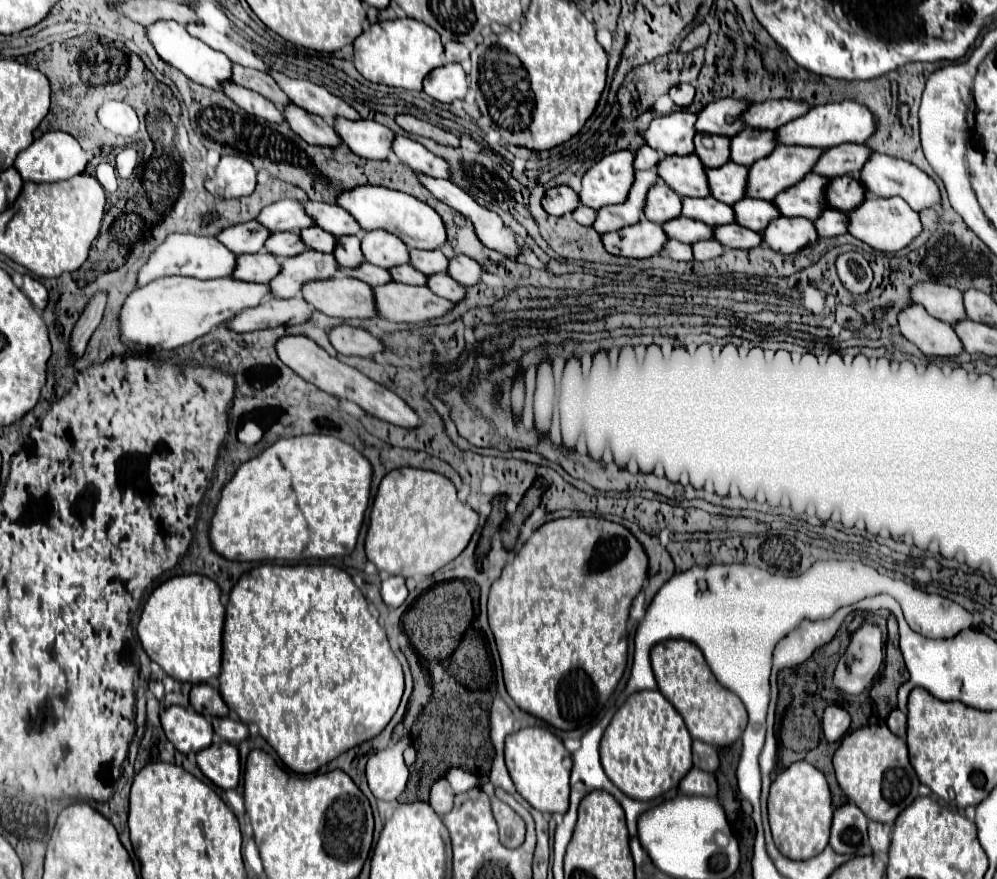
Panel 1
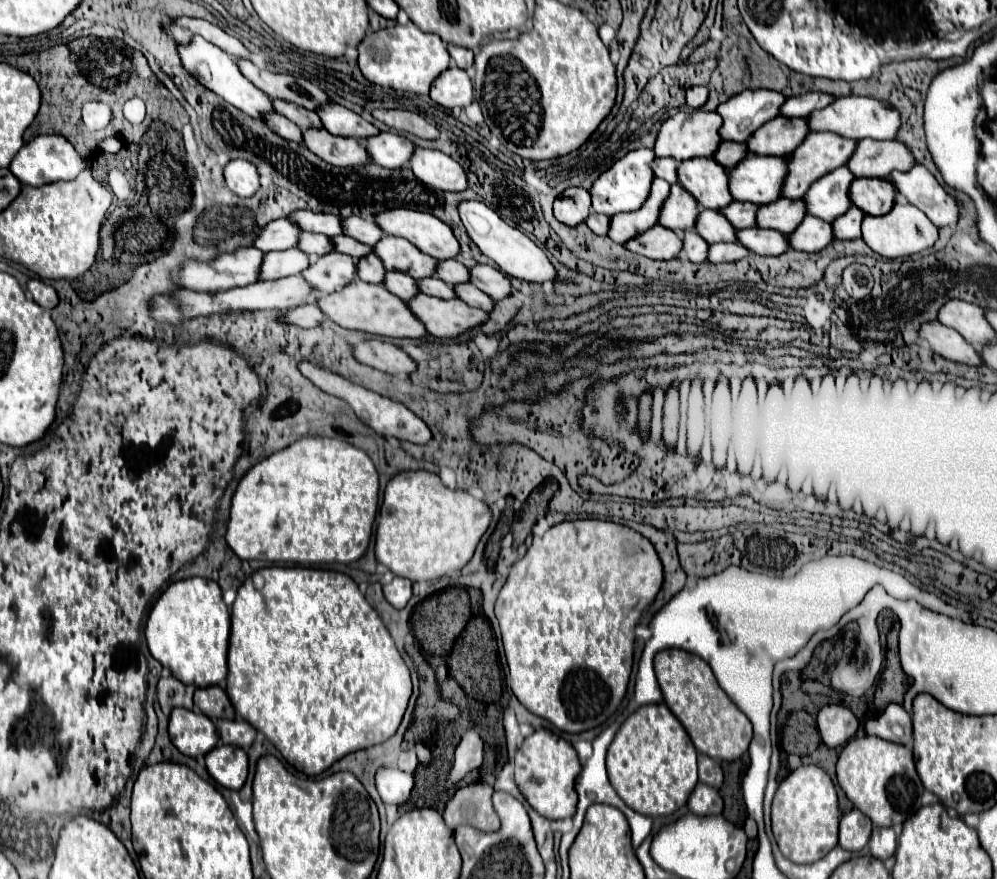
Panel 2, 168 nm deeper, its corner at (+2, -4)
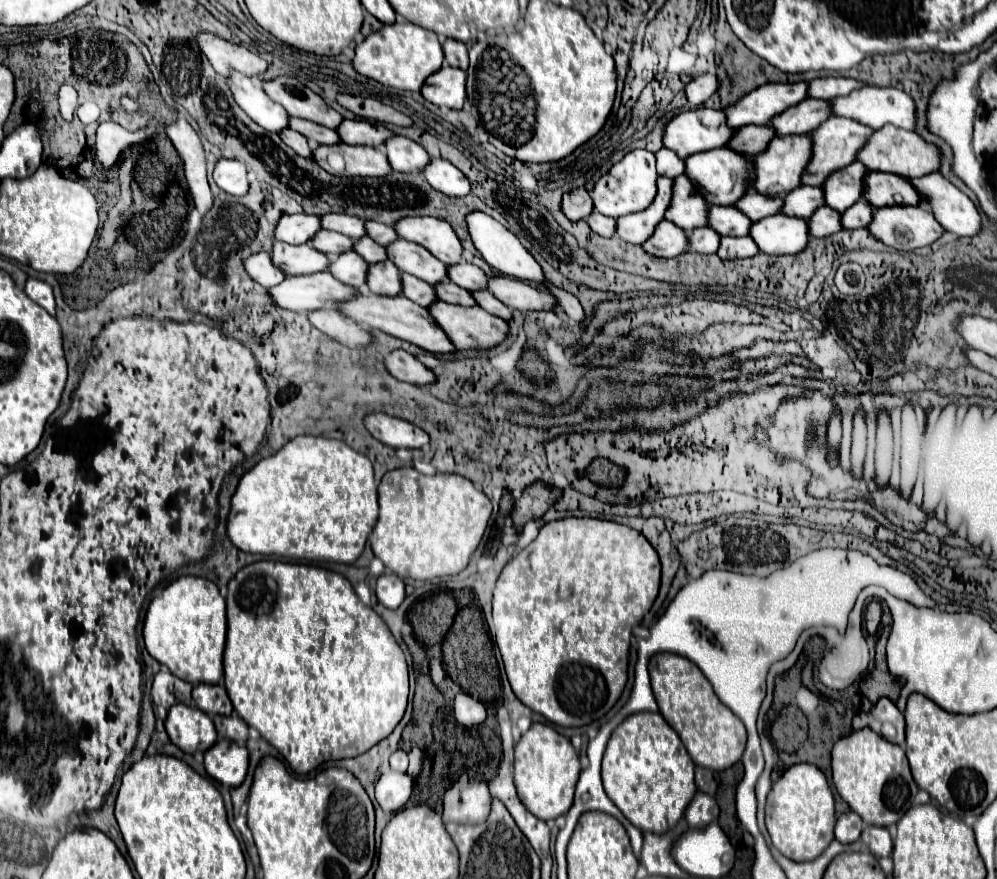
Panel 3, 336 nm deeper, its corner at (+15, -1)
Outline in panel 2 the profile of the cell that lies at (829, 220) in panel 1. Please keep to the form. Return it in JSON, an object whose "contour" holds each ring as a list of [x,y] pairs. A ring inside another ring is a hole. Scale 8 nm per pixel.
{"contour":[[[850,207],[844,215],[838,215],[832,221],[832,233],[834,239],[858,239],[860,237],[860,221],[864,213],[858,211],[858,207]]]}

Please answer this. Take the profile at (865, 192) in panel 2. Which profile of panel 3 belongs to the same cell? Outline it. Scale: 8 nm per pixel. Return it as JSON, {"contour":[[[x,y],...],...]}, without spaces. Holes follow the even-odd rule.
{"contour":[[[871,172],[865,178],[865,198],[873,206],[917,206],[923,196],[899,174]]]}

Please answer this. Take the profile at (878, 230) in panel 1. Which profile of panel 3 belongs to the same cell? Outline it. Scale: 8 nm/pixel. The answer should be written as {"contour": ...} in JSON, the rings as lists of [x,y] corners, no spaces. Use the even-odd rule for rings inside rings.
{"contour":[[[885,206],[873,214],[869,230],[897,250],[915,250],[933,244],[945,228],[925,206]]]}

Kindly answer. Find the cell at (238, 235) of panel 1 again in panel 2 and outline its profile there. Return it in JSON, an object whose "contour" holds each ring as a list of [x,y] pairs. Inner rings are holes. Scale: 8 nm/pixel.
{"contour":[[[276,219],[264,225],[264,229],[260,231],[260,237],[252,241],[252,247],[260,249],[262,253],[290,249],[290,247],[296,247],[298,235],[300,235],[300,229],[294,227],[294,223],[290,223],[288,219]]]}

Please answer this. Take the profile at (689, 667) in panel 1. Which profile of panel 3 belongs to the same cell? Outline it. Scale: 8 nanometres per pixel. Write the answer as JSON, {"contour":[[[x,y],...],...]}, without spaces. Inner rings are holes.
{"contour":[[[657,654],[649,662],[649,674],[659,712],[679,734],[681,742],[685,744],[689,756],[695,760],[697,766],[711,770],[727,770],[741,760],[747,742],[745,726],[715,696],[709,680],[693,662],[677,654]]]}

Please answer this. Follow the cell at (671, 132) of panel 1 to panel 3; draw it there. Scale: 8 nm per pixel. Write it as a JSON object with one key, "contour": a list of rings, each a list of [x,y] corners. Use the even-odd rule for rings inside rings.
{"contour":[[[685,110],[679,112],[665,128],[663,144],[673,148],[677,156],[687,158],[697,152],[707,152],[725,146],[737,130],[727,126],[723,110]]]}

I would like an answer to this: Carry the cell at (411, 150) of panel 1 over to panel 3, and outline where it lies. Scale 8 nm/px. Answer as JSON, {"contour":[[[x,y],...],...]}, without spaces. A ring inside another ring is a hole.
{"contour":[[[431,158],[429,168],[425,168],[423,176],[433,188],[447,196],[467,196],[471,192],[471,184],[465,174],[443,158]]]}

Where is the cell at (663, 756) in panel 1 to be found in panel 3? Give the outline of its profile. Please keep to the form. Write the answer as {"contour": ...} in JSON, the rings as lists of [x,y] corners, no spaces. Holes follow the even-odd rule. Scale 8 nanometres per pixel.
{"contour":[[[659,712],[629,716],[611,736],[603,756],[603,786],[613,804],[641,832],[665,834],[675,828],[697,792],[695,764],[677,732]]]}

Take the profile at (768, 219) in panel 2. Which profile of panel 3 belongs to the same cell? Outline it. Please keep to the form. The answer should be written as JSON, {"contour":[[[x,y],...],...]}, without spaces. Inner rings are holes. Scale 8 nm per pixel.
{"contour":[[[803,186],[789,192],[783,204],[783,212],[787,216],[801,216],[809,220],[817,208],[825,206],[825,192],[817,186]]]}

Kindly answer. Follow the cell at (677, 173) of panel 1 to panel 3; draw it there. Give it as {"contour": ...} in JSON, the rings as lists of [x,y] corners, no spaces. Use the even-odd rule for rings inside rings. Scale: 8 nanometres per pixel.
{"contour":[[[727,146],[693,154],[685,160],[685,166],[687,166],[687,176],[707,194],[715,196],[715,204],[735,204],[737,200],[741,200],[741,196],[747,194],[747,190],[755,182],[753,158],[739,154]]]}

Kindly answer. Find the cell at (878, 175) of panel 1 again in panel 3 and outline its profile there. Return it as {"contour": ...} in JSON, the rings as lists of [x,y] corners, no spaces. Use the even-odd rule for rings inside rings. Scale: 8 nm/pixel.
{"contour":[[[939,172],[913,178],[913,186],[925,196],[925,202],[937,220],[957,236],[977,236],[981,232],[981,214],[967,194],[953,186]]]}

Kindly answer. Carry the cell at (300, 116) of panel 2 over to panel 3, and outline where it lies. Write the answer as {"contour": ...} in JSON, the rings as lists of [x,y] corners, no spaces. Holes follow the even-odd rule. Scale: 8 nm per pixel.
{"contour":[[[291,118],[291,128],[301,132],[303,136],[307,136],[309,140],[317,142],[317,144],[341,144],[341,138],[335,130],[331,128],[325,128],[325,126],[319,126],[319,124],[313,124],[309,120],[301,120],[301,118]]]}

